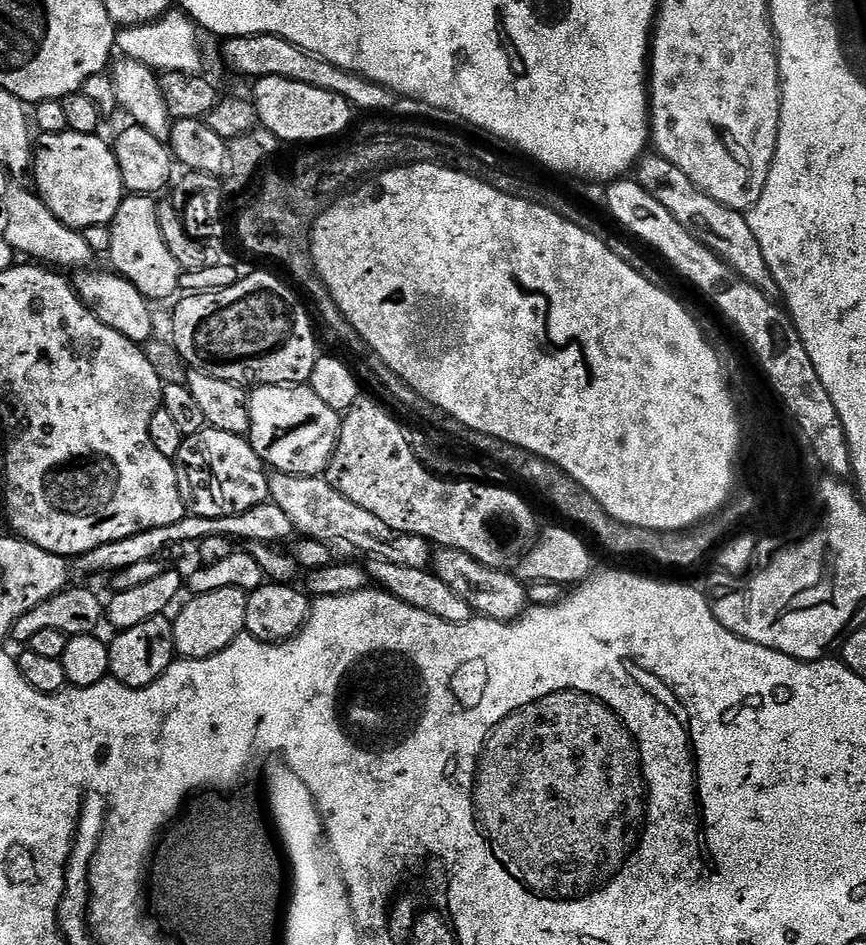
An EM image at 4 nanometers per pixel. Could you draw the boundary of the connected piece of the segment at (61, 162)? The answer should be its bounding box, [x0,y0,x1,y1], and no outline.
[35,132,126,230]

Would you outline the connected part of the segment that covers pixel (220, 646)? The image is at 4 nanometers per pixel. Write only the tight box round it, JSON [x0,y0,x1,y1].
[172,588,246,659]

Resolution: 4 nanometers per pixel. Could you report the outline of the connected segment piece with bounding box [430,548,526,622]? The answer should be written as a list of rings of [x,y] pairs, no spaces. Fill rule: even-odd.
[[[453,548],[433,551],[430,556],[430,568],[458,598],[465,600],[472,607],[477,617],[507,622],[525,611],[526,596],[522,588],[520,592],[521,581],[511,571],[487,568]]]

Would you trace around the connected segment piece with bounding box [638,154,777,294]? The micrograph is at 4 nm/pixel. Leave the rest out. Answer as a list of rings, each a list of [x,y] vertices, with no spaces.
[[[655,154],[639,161],[638,179],[650,194],[650,198],[660,202],[698,243],[710,249],[740,279],[759,288],[765,294],[777,291],[776,283],[772,281],[772,275],[766,266],[766,260],[758,250],[758,242],[754,234],[750,234],[748,217],[745,213],[736,212],[732,208],[714,202],[705,192],[696,188],[694,182],[690,182],[690,178],[682,174],[682,170],[678,170],[676,166]]]

